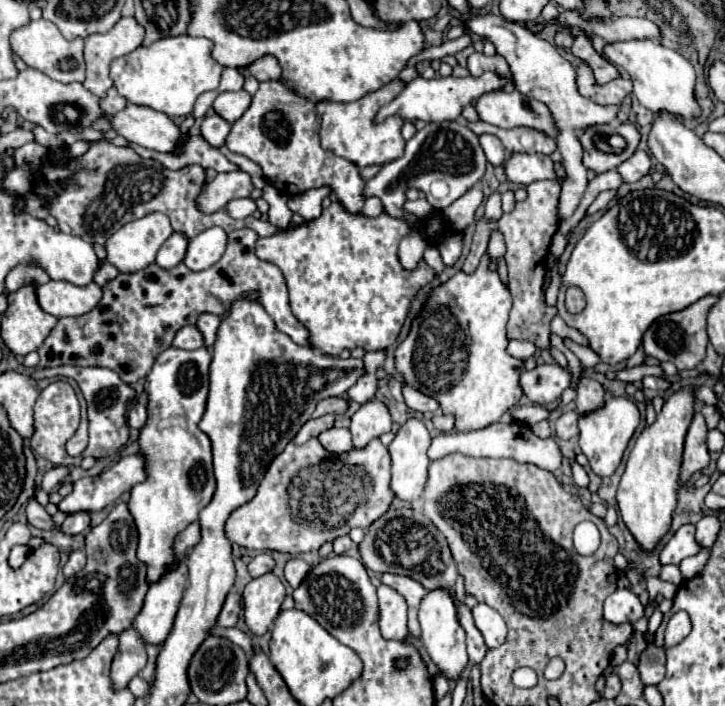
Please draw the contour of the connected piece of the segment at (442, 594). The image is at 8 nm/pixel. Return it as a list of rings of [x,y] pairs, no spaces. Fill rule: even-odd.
[[[431,590],[421,602],[419,608],[419,624],[421,624],[421,640],[425,644],[425,650],[429,652],[431,660],[437,664],[439,672],[449,680],[459,680],[465,666],[469,664],[467,650],[465,650],[465,632],[457,620],[457,608],[455,598],[447,590]]]

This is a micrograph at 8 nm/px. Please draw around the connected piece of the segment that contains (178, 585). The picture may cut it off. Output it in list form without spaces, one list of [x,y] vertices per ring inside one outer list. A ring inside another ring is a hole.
[[[177,556],[175,568],[167,570],[159,582],[153,582],[147,596],[143,610],[135,618],[133,626],[141,634],[145,642],[159,644],[165,642],[173,628],[173,620],[183,598],[183,590],[187,584],[187,564],[185,556]]]

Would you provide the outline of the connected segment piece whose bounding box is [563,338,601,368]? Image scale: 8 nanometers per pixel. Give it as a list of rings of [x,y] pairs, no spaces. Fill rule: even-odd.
[[[563,340],[563,344],[581,360],[581,364],[585,366],[585,368],[593,368],[595,364],[599,364],[601,362],[601,358],[591,350],[591,348],[585,348],[585,346],[579,346],[579,344],[575,344],[575,342],[571,342],[571,340]]]

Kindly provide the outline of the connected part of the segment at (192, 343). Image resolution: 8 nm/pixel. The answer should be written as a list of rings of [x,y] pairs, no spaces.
[[[185,326],[177,332],[173,346],[177,348],[185,348],[185,350],[195,350],[203,346],[203,334],[199,334],[197,326]]]

